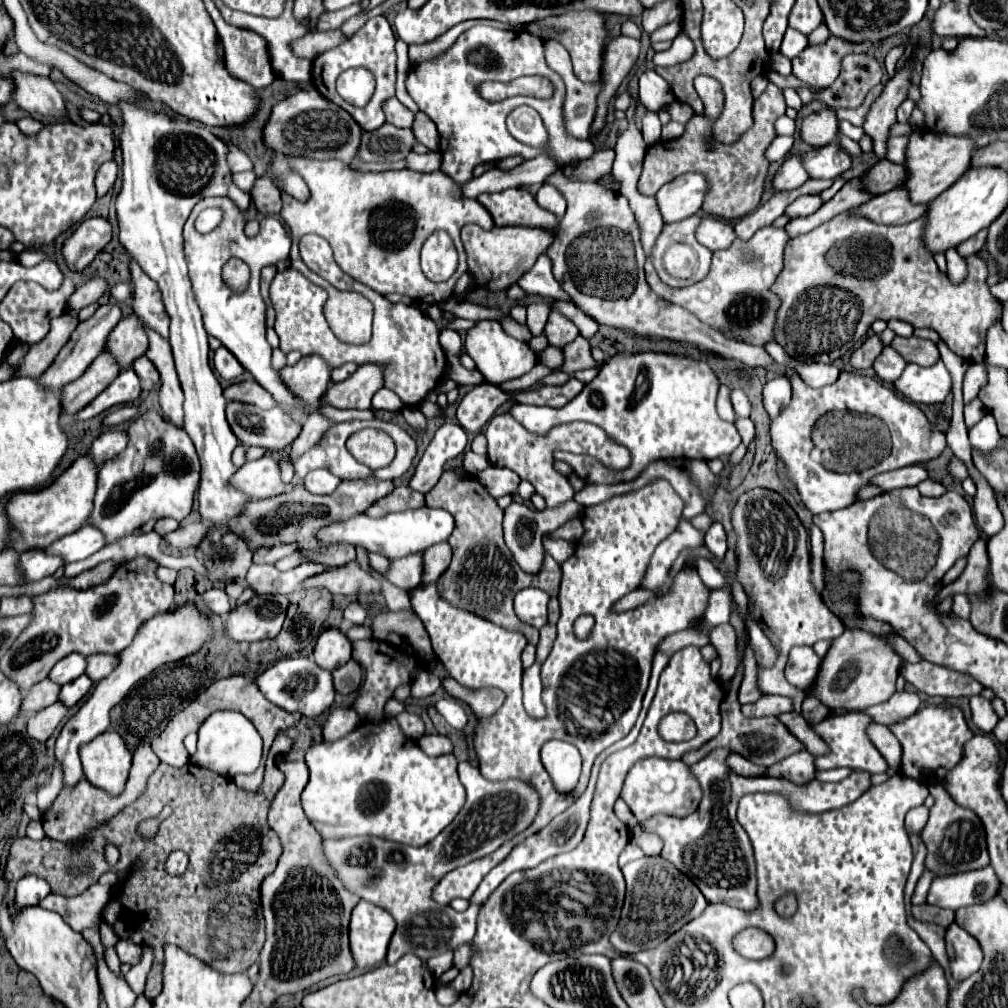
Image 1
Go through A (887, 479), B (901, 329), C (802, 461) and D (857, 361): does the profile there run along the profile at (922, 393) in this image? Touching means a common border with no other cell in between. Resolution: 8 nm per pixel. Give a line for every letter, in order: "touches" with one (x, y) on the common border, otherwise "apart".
A: apart
B: apart
C: touches (902, 396)
D: apart

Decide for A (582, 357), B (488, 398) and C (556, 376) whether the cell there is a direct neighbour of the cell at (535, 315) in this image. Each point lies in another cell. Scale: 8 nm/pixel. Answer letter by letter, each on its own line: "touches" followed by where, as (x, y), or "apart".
A: apart
B: apart
C: apart

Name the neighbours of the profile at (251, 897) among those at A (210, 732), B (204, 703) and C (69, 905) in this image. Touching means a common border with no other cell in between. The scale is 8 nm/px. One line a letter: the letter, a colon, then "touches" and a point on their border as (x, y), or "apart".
A: touches (210, 770)
B: touches (264, 771)
C: touches (90, 885)

